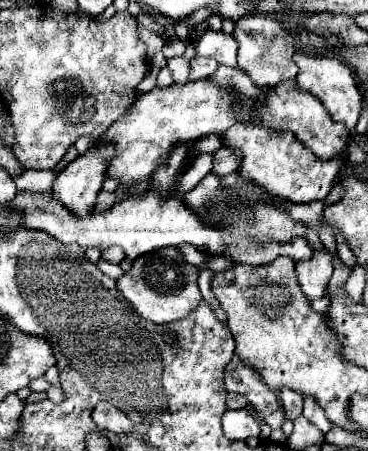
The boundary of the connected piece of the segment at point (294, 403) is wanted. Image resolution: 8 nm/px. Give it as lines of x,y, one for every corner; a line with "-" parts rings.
281,388
279,390
279,400
281,400
281,404
283,404
285,414
287,414
289,420
297,418
301,414
301,410
303,410
303,396
299,392
289,390
289,388

